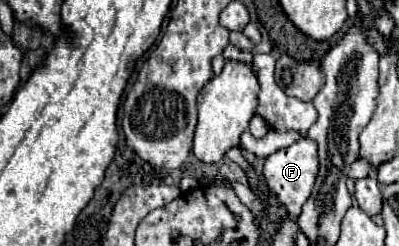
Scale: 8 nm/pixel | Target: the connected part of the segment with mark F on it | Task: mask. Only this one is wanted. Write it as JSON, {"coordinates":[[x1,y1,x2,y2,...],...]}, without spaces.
{"coordinates":[[308,136,296,140,292,146,266,158,264,176,270,184,270,188,278,194,280,202,286,206,286,210,292,212,294,216,300,216,304,202,310,198,310,192,312,192,312,186,314,186,314,180,318,174,318,162,320,162,318,160,318,146]]}

